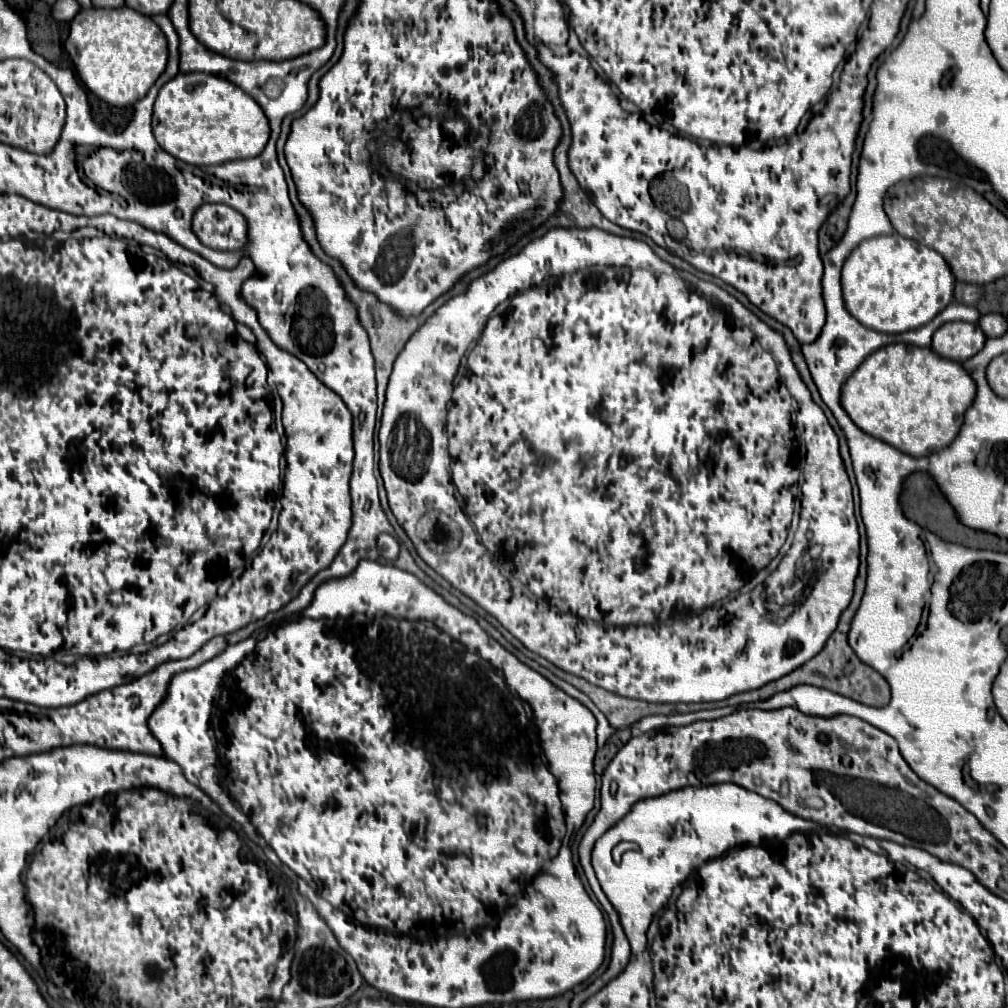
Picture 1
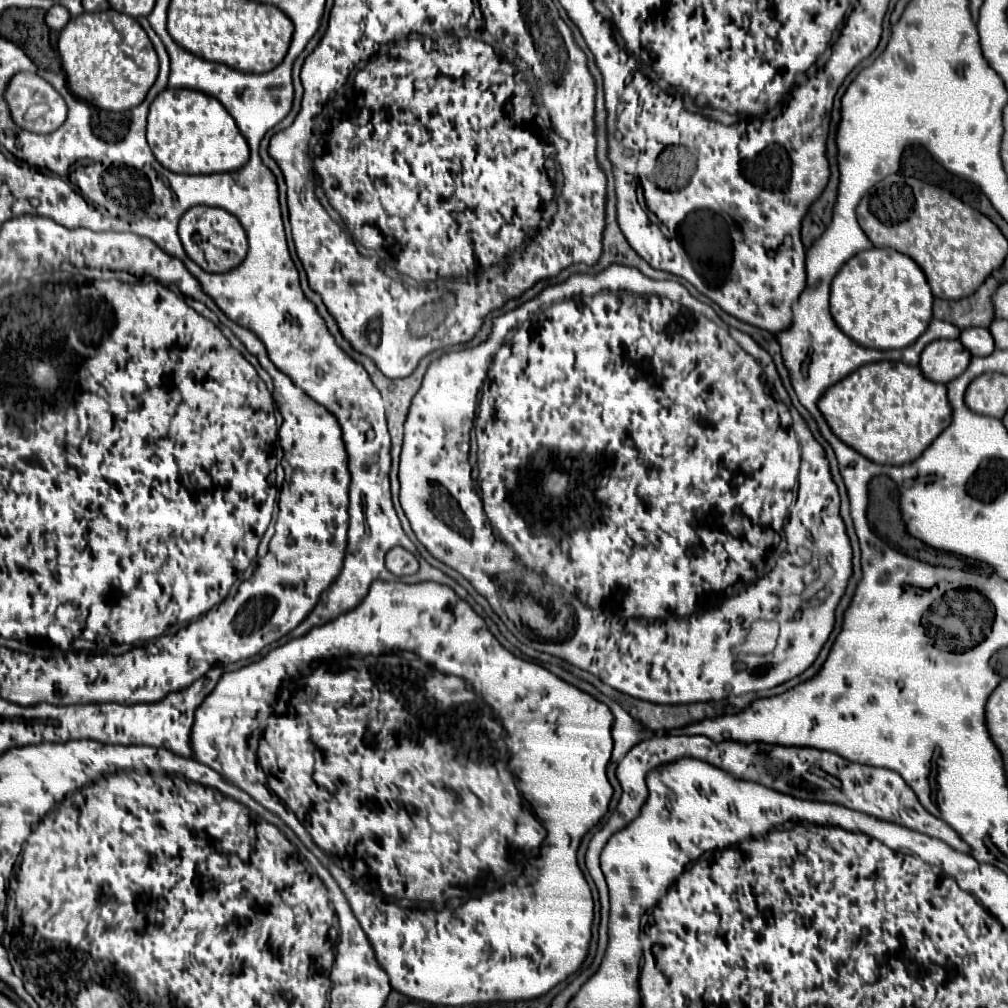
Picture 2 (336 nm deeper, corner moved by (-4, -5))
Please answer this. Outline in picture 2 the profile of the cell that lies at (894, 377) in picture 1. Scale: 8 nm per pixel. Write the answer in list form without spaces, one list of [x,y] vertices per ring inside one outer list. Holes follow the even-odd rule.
[[[881,361],[859,367],[833,385],[819,403],[831,431],[867,459],[883,465],[915,461],[951,423],[947,387],[923,377],[919,367],[901,361]]]

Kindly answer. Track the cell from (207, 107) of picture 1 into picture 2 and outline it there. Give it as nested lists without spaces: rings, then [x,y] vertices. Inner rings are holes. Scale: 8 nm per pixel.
[[[165,89],[155,97],[149,109],[147,143],[155,159],[175,173],[237,171],[249,161],[249,145],[233,117],[215,97],[191,89]]]

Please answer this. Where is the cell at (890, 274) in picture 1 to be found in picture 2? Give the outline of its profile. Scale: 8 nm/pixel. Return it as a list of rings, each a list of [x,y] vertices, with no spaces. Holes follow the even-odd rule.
[[[873,247],[851,257],[831,283],[831,315],[837,327],[855,343],[871,349],[903,349],[925,333],[933,317],[933,293],[913,259]]]

